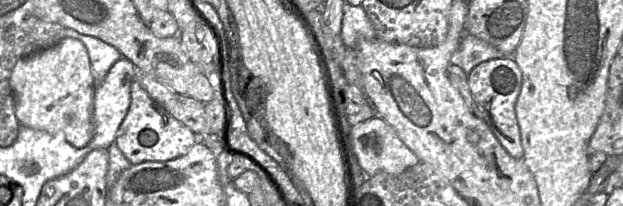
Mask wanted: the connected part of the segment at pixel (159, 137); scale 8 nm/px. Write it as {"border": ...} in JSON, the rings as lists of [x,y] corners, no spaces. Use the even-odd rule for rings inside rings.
{"border":[[[136,72],[136,76],[131,83],[130,107],[117,131],[114,141],[130,164],[135,165],[145,161],[168,161],[181,157],[187,154],[197,142],[197,136],[204,137],[203,135],[194,134],[188,127],[171,116],[162,106],[151,99],[141,83],[139,72]]]}

